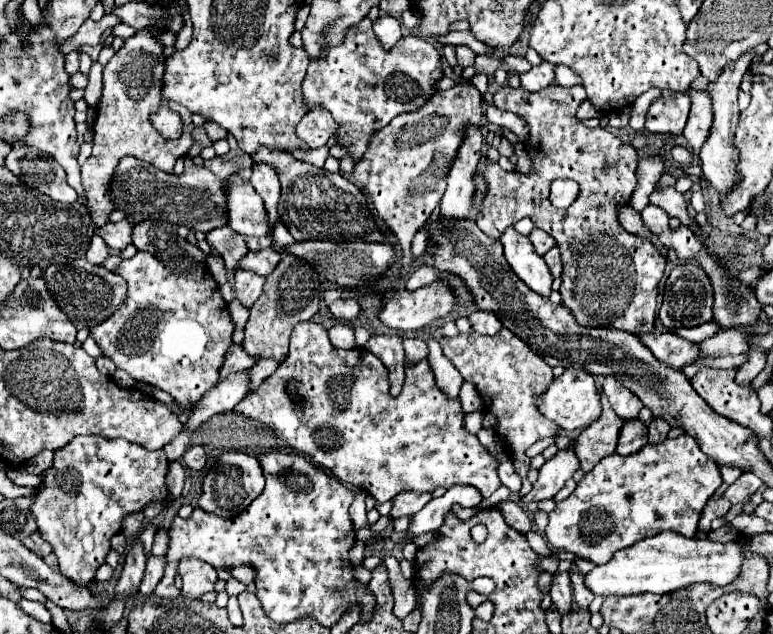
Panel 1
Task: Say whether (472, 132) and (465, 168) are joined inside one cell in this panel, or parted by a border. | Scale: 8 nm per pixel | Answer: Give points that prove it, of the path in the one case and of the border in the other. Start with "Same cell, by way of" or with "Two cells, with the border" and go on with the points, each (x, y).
Same cell, by way of (466, 150)

